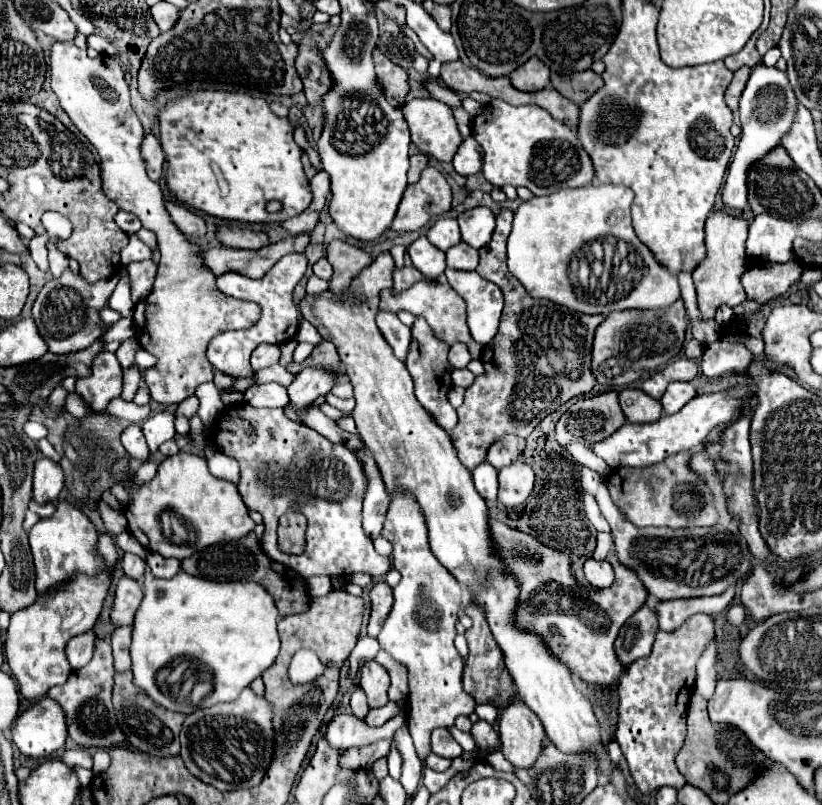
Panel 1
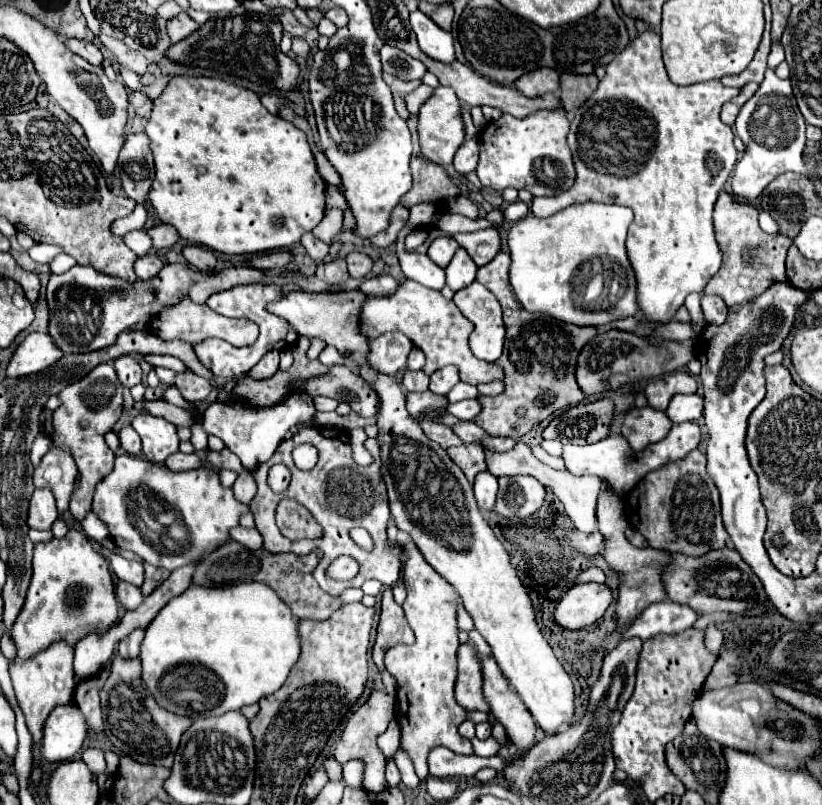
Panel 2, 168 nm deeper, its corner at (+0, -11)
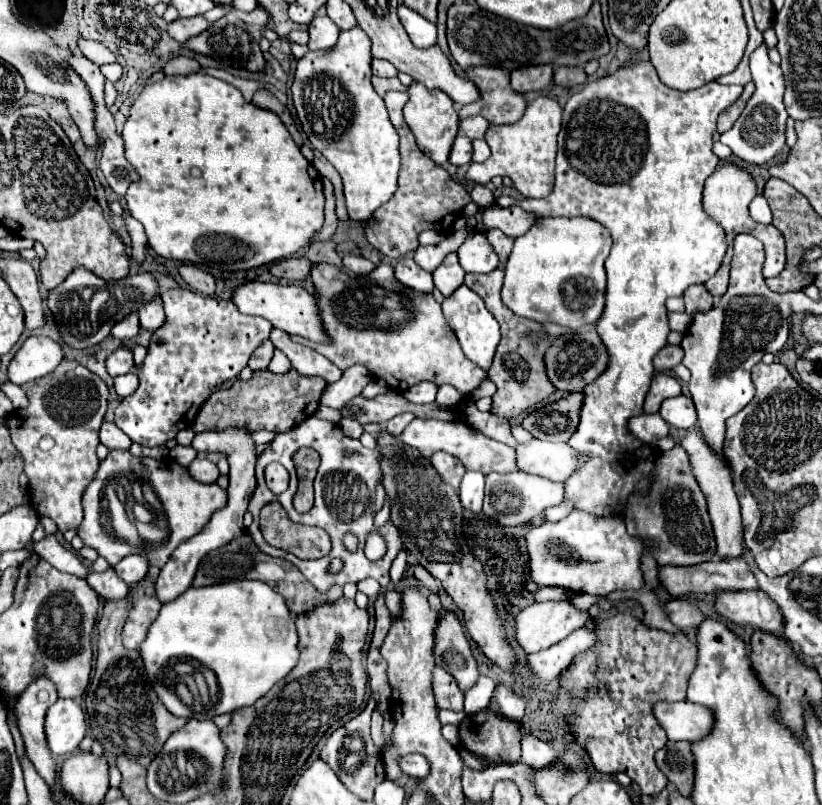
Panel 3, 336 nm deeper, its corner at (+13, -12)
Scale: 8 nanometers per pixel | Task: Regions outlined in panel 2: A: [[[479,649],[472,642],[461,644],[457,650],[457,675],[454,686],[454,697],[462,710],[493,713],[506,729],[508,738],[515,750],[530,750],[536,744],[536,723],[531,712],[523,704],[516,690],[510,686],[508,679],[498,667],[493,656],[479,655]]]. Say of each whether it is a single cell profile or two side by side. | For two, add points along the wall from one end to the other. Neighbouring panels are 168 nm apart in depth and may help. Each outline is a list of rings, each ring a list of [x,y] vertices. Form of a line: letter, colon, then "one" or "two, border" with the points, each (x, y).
A: two, border (479, 655), (482, 697), (488, 705), (490, 712)

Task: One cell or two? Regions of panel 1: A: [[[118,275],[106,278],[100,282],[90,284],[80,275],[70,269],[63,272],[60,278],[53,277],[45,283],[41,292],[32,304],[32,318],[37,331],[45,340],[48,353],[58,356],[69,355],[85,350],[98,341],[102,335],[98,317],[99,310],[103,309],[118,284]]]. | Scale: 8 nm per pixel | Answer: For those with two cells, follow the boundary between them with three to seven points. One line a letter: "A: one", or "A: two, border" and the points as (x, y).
A: one

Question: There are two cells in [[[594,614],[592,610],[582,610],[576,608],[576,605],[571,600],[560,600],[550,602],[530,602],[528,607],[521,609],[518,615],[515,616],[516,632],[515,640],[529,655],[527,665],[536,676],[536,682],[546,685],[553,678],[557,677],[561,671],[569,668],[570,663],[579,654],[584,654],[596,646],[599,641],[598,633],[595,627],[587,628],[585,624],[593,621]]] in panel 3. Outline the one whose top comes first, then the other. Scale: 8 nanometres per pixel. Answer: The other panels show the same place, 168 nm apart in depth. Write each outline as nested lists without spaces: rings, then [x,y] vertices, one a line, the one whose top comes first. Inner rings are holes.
[[[560,600],[550,602],[530,602],[528,607],[521,609],[515,616],[516,632],[515,640],[528,655],[548,649],[557,642],[568,637],[573,630],[585,627],[585,624],[593,621],[592,610],[576,608],[571,600]]]
[[[595,627],[573,630],[561,642],[529,655],[527,665],[530,671],[536,675],[536,682],[546,685],[561,671],[569,668],[570,663],[577,655],[588,652],[596,646],[598,641],[599,637]]]

